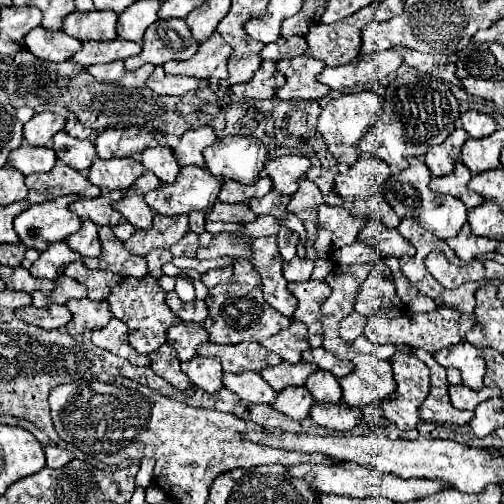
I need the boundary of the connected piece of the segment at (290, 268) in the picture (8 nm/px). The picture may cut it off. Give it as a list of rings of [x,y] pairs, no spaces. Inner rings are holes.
[[[293,258],[289,262],[284,261],[282,265],[283,275],[288,278],[288,282],[308,280],[311,278],[313,268],[312,260],[300,260],[300,258]]]

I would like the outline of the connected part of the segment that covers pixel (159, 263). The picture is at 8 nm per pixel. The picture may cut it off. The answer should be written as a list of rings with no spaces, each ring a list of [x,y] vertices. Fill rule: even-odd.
[[[154,249],[146,255],[148,271],[154,278],[161,278],[163,276],[162,266],[172,261],[173,255],[169,249]]]

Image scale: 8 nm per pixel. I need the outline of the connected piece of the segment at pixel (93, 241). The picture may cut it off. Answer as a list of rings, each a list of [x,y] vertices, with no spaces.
[[[90,220],[82,222],[82,228],[64,240],[72,250],[80,252],[82,256],[98,256],[100,254],[100,240],[98,240],[98,226]]]

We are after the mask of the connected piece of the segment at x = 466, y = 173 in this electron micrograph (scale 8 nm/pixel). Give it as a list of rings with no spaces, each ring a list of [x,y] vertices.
[[[458,160],[456,166],[454,166],[454,172],[446,174],[446,176],[438,176],[438,178],[432,178],[430,180],[430,188],[434,192],[440,192],[440,194],[450,194],[458,200],[462,200],[466,204],[466,208],[476,208],[480,204],[484,204],[484,198],[480,194],[476,194],[474,190],[468,188],[468,182],[470,182],[472,174],[470,170]]]

